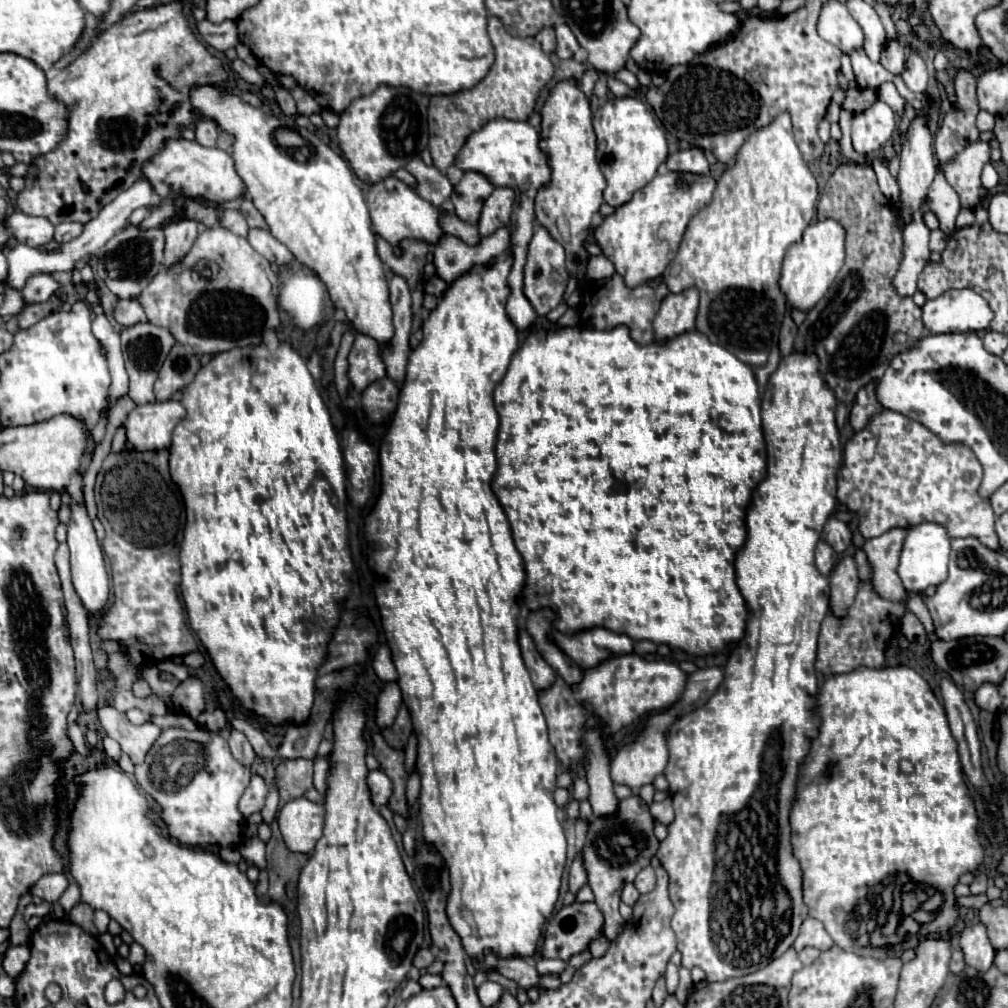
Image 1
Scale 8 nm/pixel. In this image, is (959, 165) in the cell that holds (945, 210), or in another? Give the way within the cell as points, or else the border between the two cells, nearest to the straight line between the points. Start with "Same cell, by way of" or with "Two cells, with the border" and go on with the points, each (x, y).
Two cells, with the border (938, 168), (942, 170), (942, 172), (944, 173), (944, 176), (946, 177), (948, 184), (950, 184), (950, 186), (958, 193), (961, 205), (963, 207)

